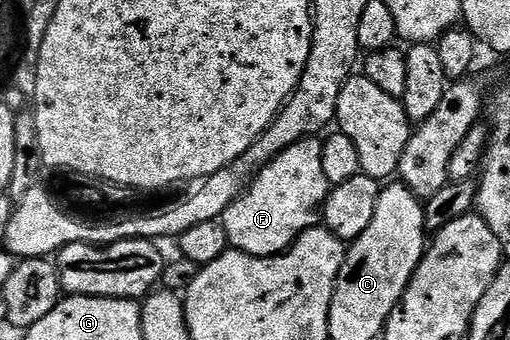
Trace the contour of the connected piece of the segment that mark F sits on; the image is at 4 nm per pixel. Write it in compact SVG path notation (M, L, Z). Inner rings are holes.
M314 137L291 145L266 163L253 176L245 192L223 216L230 248L248 255L279 255L308 227L314 226L313 214L328 199L331 185L323 173L322 140Z

